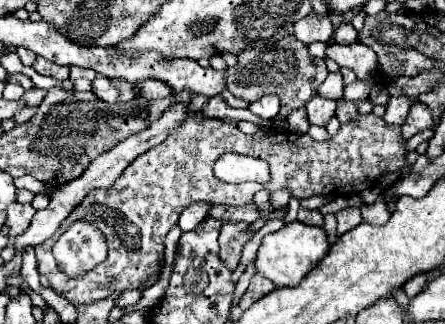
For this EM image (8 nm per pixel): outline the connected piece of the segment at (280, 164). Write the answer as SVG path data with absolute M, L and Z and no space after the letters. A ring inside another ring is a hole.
M200 112L190 116L176 132L168 136L160 146L144 152L116 178L106 190L92 190L74 212L62 222L60 232L50 240L36 246L38 272L50 280L50 288L64 296L70 304L92 304L110 296L112 292L126 292L142 286L150 274L156 272L158 258L164 254L164 238L184 208L192 202L204 200L212 204L242 206L252 202L258 190L276 192L278 188L292 190L294 198L326 196L326 194L356 194L372 186L372 182L384 172L396 172L406 162L406 140L400 128L388 128L382 118L368 114L358 116L354 122L342 124L340 132L328 142L316 142L308 134L292 134L280 128L258 130L256 134L242 134L236 126L206 118ZM224 154L246 154L266 160L270 164L272 180L268 184L226 184L212 174L214 162ZM76 220L96 222L94 226L104 234L108 242L108 258L80 280L68 280L56 266L52 256L52 244L68 230Z

